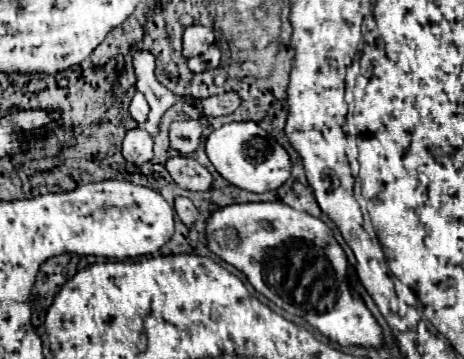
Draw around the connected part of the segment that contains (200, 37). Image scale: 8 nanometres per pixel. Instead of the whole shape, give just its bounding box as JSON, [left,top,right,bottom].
[184,24,214,58]

